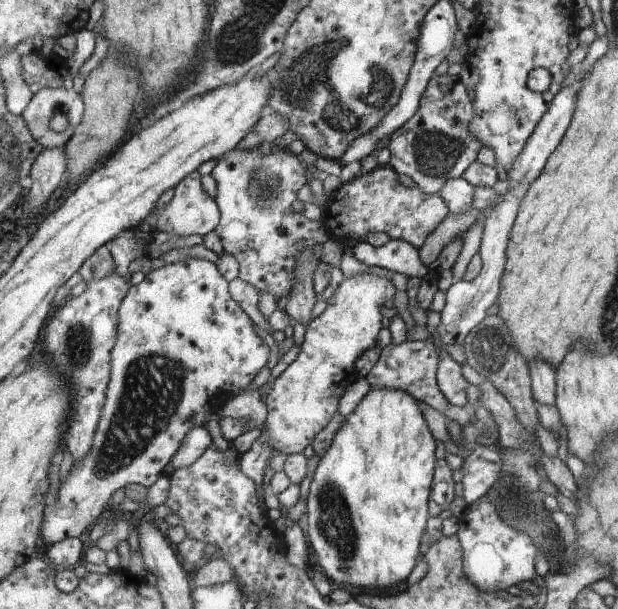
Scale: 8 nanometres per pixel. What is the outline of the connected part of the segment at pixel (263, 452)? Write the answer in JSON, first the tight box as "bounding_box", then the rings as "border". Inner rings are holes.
{"bounding_box":[238,272,397,503],"border":[[[363,272],[345,278],[345,281],[341,283],[341,289],[337,289],[337,295],[326,301],[325,311],[311,321],[311,325],[308,325],[306,337],[298,356],[278,376],[267,396],[268,417],[265,419],[265,428],[252,442],[249,450],[239,455],[238,461],[241,471],[255,483],[257,497],[259,497],[261,503],[263,503],[263,497],[261,497],[259,489],[262,485],[265,461],[268,459],[270,452],[276,451],[277,453],[279,451],[280,454],[288,456],[302,454],[315,441],[315,437],[331,423],[347,387],[361,377],[357,369],[357,361],[369,347],[373,347],[377,343],[377,337],[379,337],[379,333],[383,329],[383,321],[385,321],[383,305],[393,302],[396,293],[397,289],[391,281],[390,273],[383,277],[383,275]]]}

